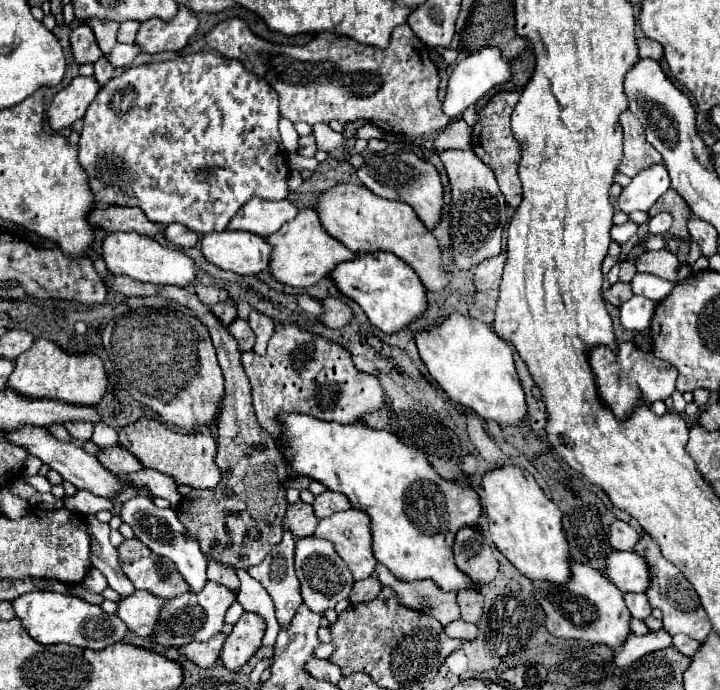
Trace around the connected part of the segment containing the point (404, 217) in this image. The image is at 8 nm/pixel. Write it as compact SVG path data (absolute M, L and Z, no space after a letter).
M338 183L318 195L314 209L322 221L324 231L344 243L350 251L390 251L408 263L420 281L426 283L426 289L432 291L442 291L444 285L450 283L452 275L442 267L442 253L438 249L436 237L424 227L414 211L410 211L408 203L382 199L370 193L364 185Z

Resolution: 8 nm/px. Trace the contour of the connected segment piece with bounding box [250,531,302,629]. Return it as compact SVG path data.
M284 531L284 539L266 559L250 569L250 575L262 583L274 601L276 619L282 629L290 627L292 617L302 605L302 595L298 591L298 577L294 573L294 537Z

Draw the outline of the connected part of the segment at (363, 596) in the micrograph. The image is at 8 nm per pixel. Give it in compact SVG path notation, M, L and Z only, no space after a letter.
M372 575L370 579L366 579L366 581L356 581L356 583L352 585L352 593L350 593L348 601L350 601L350 603L370 601L370 599L378 597L380 589L382 589L382 585L378 585L378 579Z

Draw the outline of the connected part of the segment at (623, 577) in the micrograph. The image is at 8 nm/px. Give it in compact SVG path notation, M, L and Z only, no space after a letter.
M612 551L606 555L606 577L620 591L644 593L650 583L650 569L646 567L646 561L634 553Z

